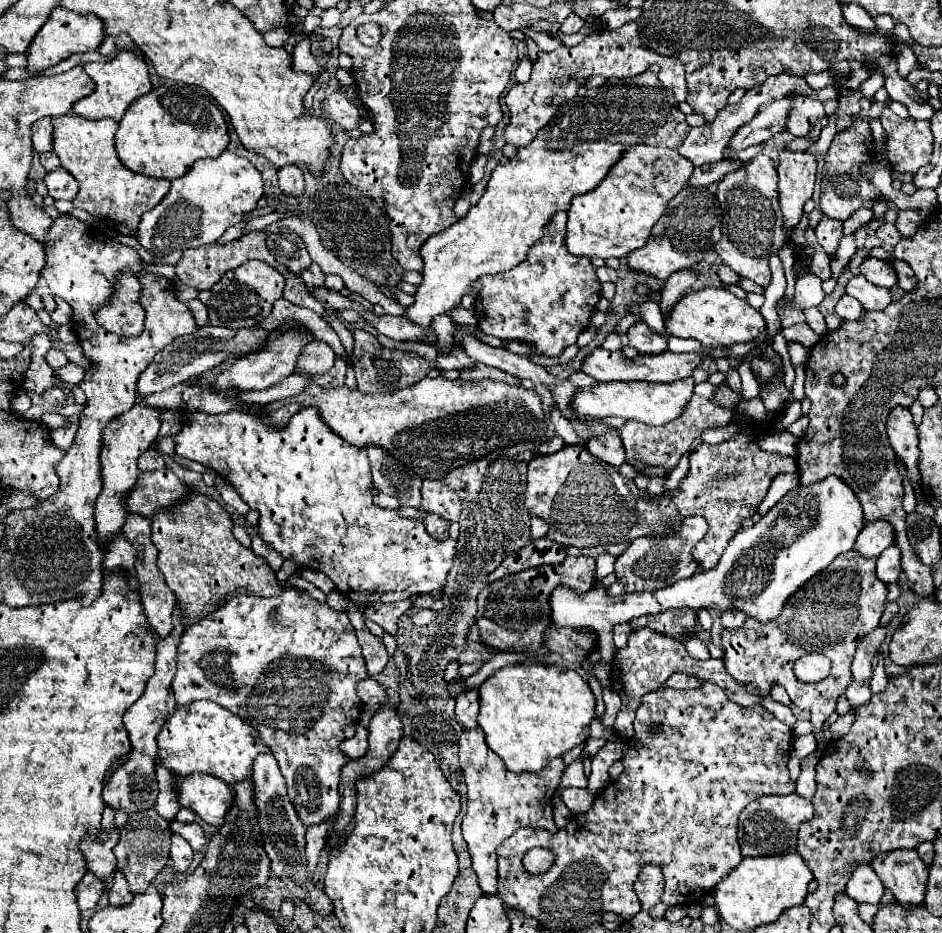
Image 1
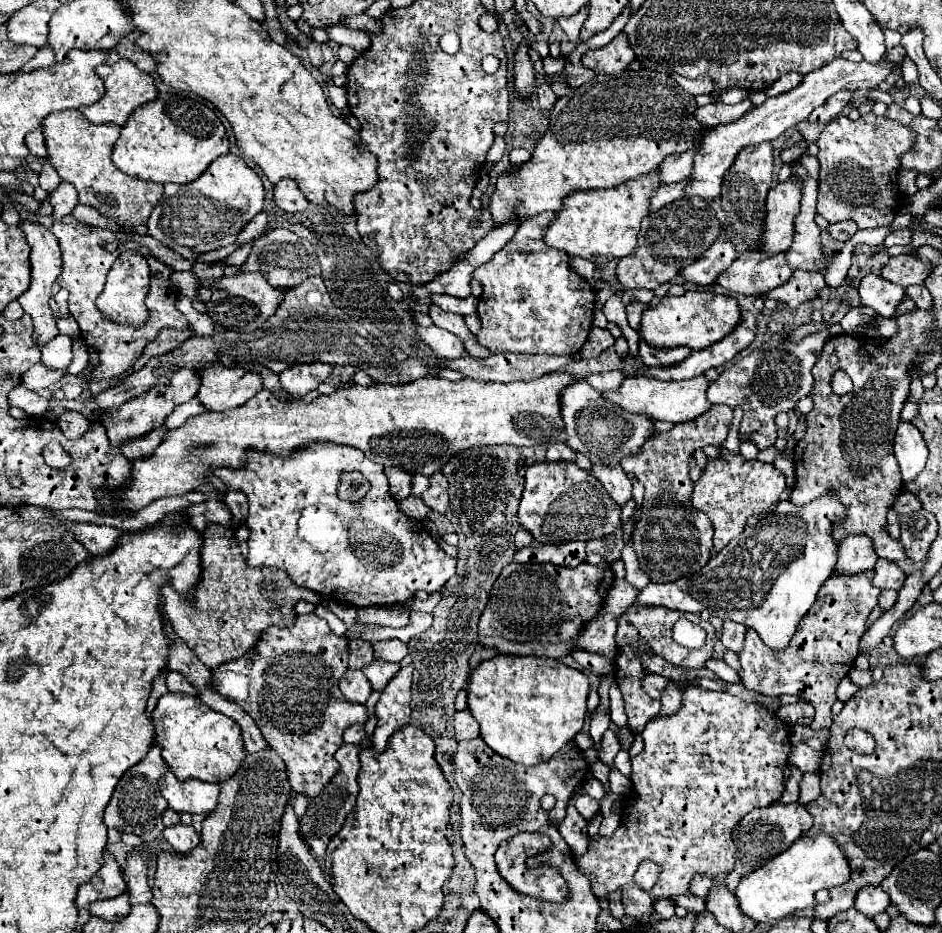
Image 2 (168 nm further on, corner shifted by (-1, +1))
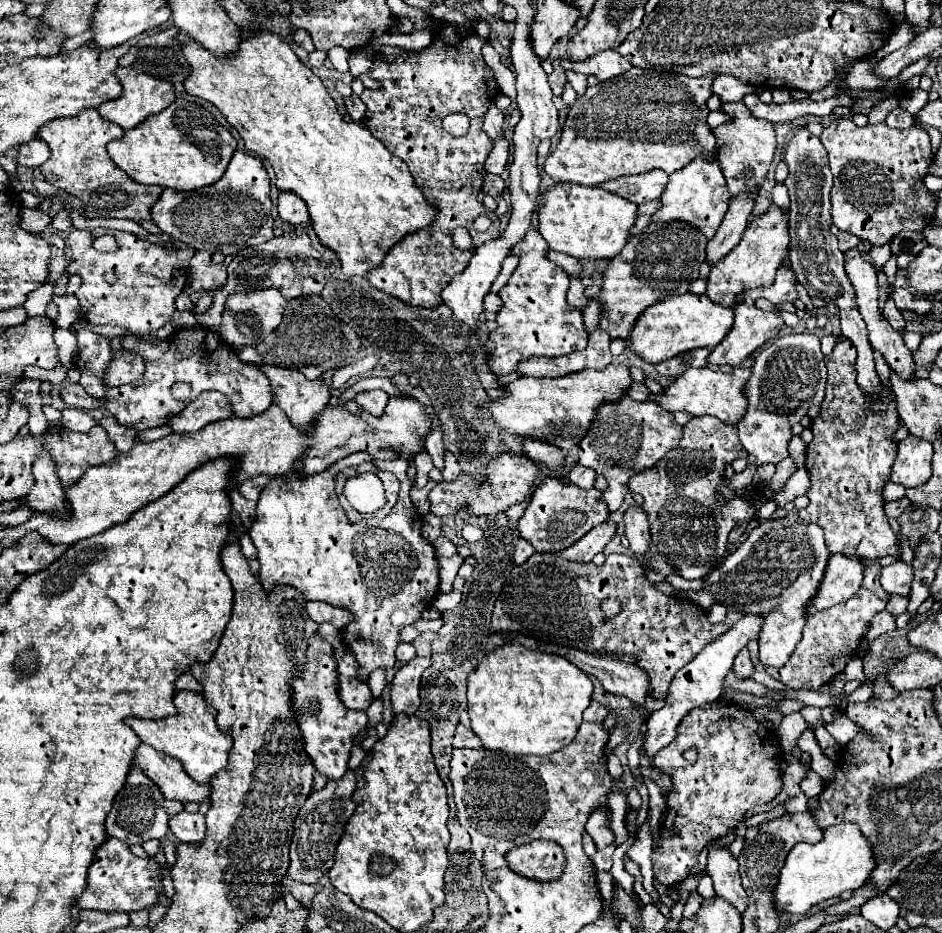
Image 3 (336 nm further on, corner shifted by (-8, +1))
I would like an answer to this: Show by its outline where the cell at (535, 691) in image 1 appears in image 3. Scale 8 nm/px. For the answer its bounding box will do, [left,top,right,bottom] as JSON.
[468,643,594,757]

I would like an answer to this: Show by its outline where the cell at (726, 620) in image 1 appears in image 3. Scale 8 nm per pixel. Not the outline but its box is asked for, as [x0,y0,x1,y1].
[734,647,754,679]

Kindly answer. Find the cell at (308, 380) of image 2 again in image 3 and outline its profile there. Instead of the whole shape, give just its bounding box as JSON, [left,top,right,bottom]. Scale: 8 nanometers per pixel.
[258,363,330,431]

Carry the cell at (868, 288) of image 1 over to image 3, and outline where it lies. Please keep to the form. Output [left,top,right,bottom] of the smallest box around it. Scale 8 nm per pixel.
[890,287,922,311]

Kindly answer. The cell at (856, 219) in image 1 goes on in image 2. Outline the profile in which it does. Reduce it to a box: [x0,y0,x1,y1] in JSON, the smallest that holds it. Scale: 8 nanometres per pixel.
[827,221,857,241]

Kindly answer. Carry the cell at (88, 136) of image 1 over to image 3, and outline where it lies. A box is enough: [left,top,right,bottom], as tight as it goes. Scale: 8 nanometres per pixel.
[38,109,162,221]

